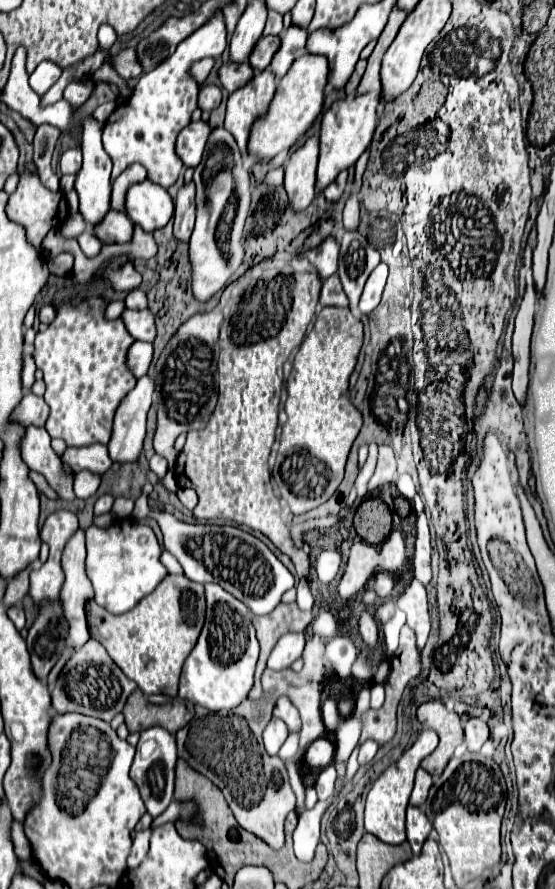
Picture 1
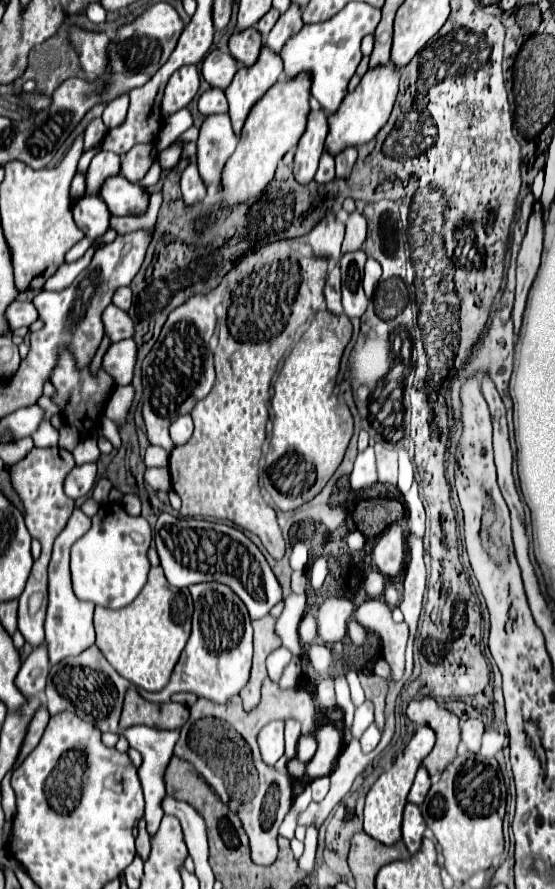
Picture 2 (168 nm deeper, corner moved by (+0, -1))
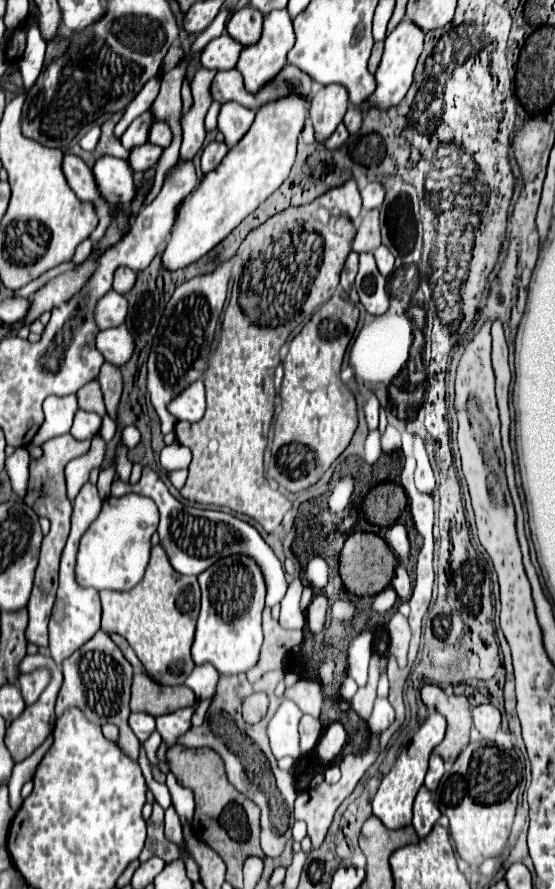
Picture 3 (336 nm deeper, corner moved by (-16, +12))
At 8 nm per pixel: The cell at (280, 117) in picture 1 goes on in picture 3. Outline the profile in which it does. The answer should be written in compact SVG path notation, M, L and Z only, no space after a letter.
M290 93L258 109L250 133L246 133L242 141L226 153L218 169L208 173L192 197L188 197L188 201L178 209L174 233L162 253L166 269L174 271L198 261L282 185L294 165L298 135L302 133L306 119L306 97L298 93Z

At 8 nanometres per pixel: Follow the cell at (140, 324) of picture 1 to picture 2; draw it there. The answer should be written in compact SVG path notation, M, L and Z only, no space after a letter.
M114 304L106 306L102 318L104 318L106 336L110 338L110 342L118 342L118 340L134 336L134 324L132 324L130 316L124 310L120 310L118 306L114 306Z

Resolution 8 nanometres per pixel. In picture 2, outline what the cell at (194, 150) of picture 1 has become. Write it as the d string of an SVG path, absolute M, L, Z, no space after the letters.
M172 144L170 148L162 150L158 156L156 156L156 162L160 164L160 168L172 168L180 162L180 152L182 152L182 146L184 144Z

